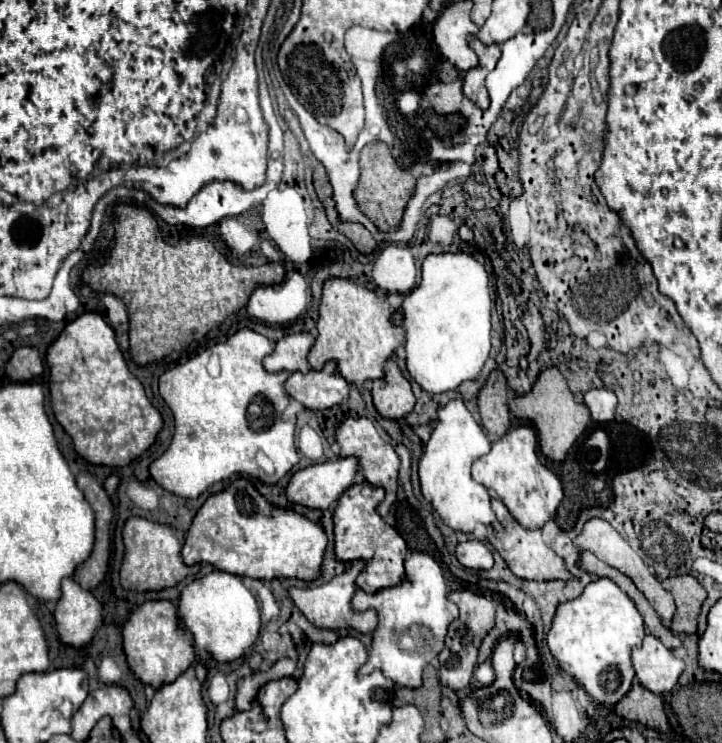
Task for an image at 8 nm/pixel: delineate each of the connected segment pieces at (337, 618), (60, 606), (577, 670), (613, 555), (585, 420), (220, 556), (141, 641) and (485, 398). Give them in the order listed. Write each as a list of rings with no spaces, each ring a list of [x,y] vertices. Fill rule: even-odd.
[[[355,560],[351,564],[351,568],[339,576],[335,576],[333,580],[317,586],[317,588],[291,588],[289,596],[293,598],[295,606],[299,608],[299,612],[317,628],[321,630],[339,630],[339,628],[351,628],[357,630],[361,634],[371,634],[377,626],[377,614],[375,610],[365,610],[365,612],[355,612],[351,608],[351,598],[355,594],[355,578],[357,574],[363,570],[365,562]]]
[[[71,578],[61,582],[61,598],[55,606],[55,626],[61,642],[73,648],[91,644],[97,628],[103,624],[101,604],[89,590],[83,590]]]
[[[599,578],[591,582],[579,598],[559,604],[551,632],[547,634],[547,644],[559,668],[573,676],[597,704],[615,706],[633,684],[631,648],[643,642],[643,638],[645,626],[635,604],[615,582]]]
[[[593,518],[593,520],[589,520],[589,522],[585,524],[585,528],[583,528],[583,532],[575,538],[575,546],[579,546],[581,550],[593,552],[601,562],[607,562],[609,566],[613,566],[613,568],[617,568],[619,572],[627,574],[627,576],[633,580],[633,584],[645,594],[645,598],[647,598],[649,604],[655,608],[655,612],[657,612],[665,622],[671,622],[671,618],[673,618],[673,614],[675,614],[673,596],[671,596],[667,590],[661,588],[661,584],[657,582],[657,578],[655,578],[655,574],[651,572],[651,568],[639,558],[639,554],[635,554],[635,550],[627,544],[627,540],[625,540],[607,520],[603,520],[603,518]]]
[[[555,366],[545,368],[539,374],[533,390],[529,394],[525,394],[523,398],[515,400],[515,416],[529,420],[535,426],[537,436],[539,436],[539,448],[553,462],[565,460],[571,446],[577,442],[577,438],[583,434],[587,424],[591,422],[587,406],[575,402],[563,374]]]
[[[237,478],[229,484],[227,490],[209,496],[207,502],[199,508],[193,524],[187,532],[181,556],[185,564],[199,564],[207,562],[223,572],[235,576],[247,576],[255,580],[273,580],[273,578],[297,578],[297,580],[313,580],[319,574],[319,566],[323,560],[323,552],[327,548],[327,536],[319,522],[311,522],[299,516],[293,510],[273,508],[257,490],[255,486],[245,480]]]
[[[167,600],[145,602],[129,616],[123,628],[123,650],[133,676],[153,690],[159,690],[163,682],[175,682],[193,664],[193,638],[177,626],[177,612]]]
[[[493,370],[477,398],[481,422],[487,432],[503,436],[509,430],[507,382],[501,370]]]

